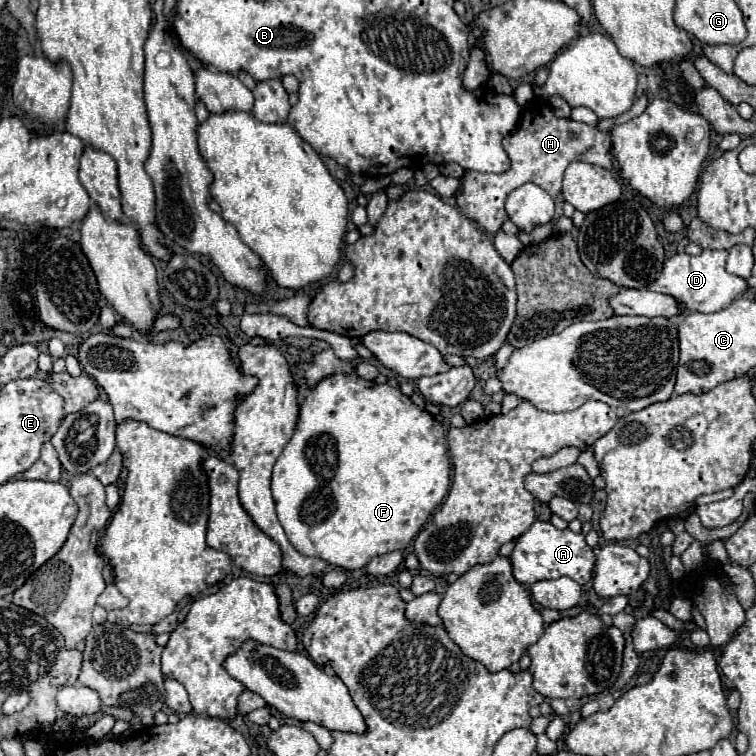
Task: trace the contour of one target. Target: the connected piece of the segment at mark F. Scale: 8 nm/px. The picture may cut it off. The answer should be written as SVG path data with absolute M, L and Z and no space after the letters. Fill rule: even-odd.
M356 372L330 374L308 392L308 396L300 408L296 430L274 464L272 496L278 506L276 508L278 520L280 520L282 528L286 530L288 540L292 542L292 546L298 552L302 552L306 556L322 558L328 564L334 564L344 570L364 568L374 556L388 554L392 550L404 550L408 546L408 542L422 530L424 522L434 512L434 508L442 504L442 500L446 498L448 486L450 486L450 460L446 454L448 454L448 448L446 448L446 434L444 434L442 424L436 422L436 418L432 418L426 410L418 408L406 394L402 394L400 390L396 390L388 384L378 384L376 380L364 380Z

